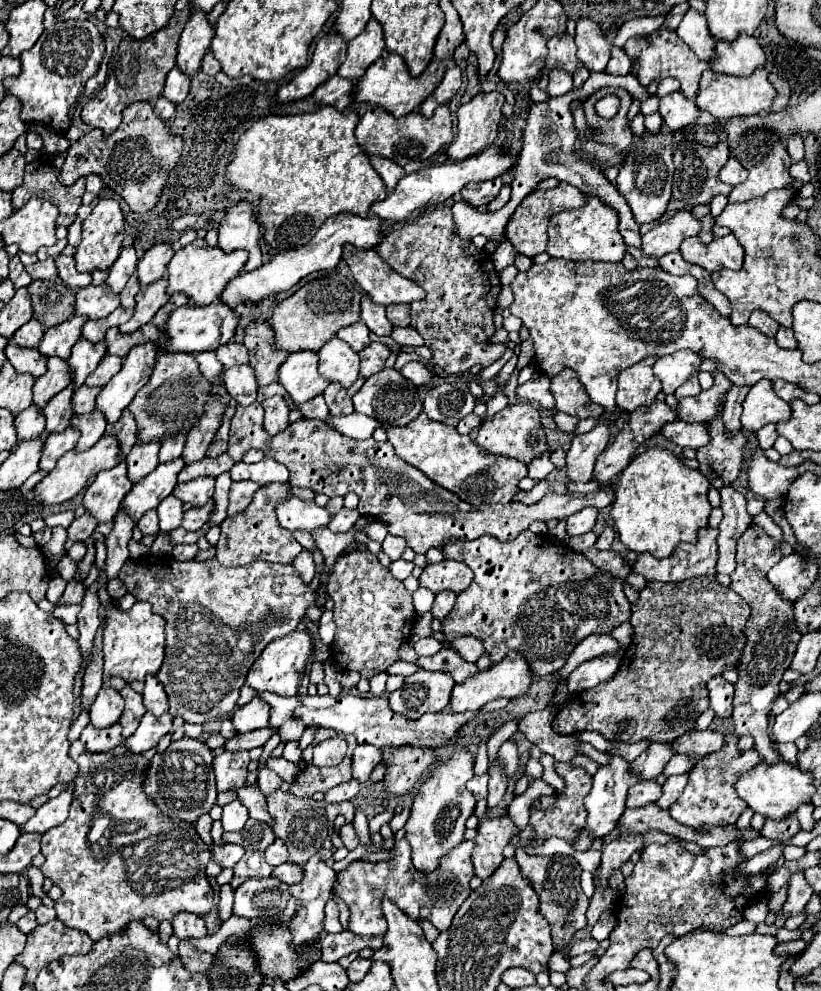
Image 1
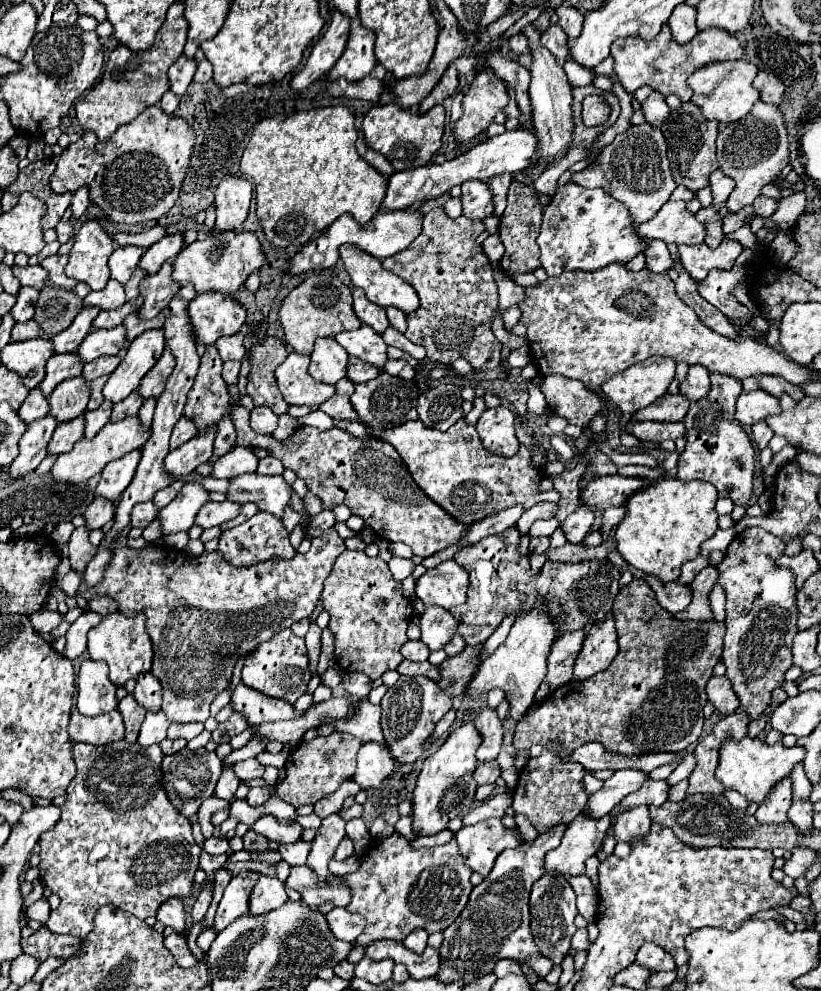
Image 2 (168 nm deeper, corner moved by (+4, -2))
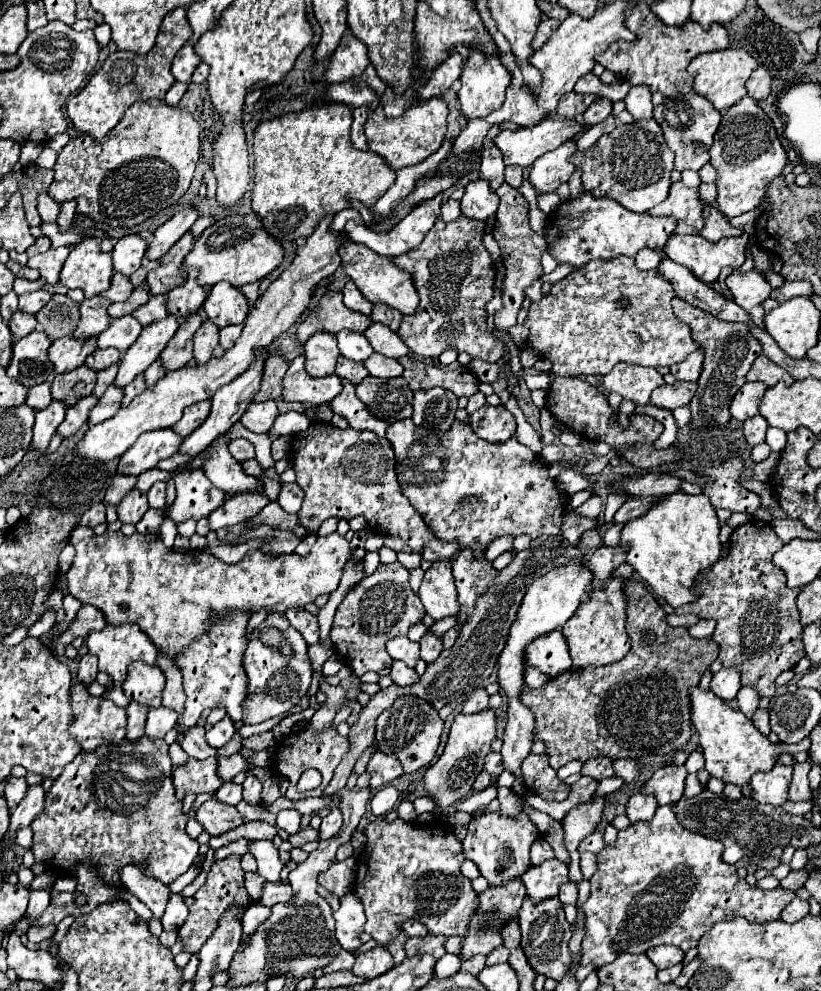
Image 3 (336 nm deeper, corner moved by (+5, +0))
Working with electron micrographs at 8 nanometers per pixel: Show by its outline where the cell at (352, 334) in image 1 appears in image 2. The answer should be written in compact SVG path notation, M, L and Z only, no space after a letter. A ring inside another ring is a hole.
M360 326L358 330L350 330L350 332L340 332L336 336L336 340L340 342L340 346L348 352L350 356L358 356L364 362L370 362L374 366L378 366L380 370L384 368L384 364L388 362L388 354L386 354L386 344L382 340L380 334L376 334L372 328L368 326Z

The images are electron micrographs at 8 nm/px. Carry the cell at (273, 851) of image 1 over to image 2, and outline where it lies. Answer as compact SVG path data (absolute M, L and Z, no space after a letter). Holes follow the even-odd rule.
M298 840L298 842L294 842L294 844L280 844L278 852L280 852L282 860L288 862L290 866L304 866L310 848L312 848L312 842Z

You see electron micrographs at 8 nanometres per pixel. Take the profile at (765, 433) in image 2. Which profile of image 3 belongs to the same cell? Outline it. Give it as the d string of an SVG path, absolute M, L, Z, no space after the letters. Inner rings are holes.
M761 414L749 418L743 422L743 434L745 434L745 440L755 446L755 444L761 444L765 442L765 430L767 430L767 422Z

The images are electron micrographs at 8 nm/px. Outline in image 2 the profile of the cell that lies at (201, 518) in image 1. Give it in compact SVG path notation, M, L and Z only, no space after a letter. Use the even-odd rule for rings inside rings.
M224 500L224 502L208 502L204 504L204 508L200 508L198 516L196 516L196 524L202 528L212 528L212 526L220 526L226 520L232 520L240 514L240 504Z

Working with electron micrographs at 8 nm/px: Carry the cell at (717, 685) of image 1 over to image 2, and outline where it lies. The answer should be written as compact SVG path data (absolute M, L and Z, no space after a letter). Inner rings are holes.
M712 676L706 686L708 700L714 704L714 710L720 712L722 716L732 714L738 708L736 694L732 692L732 686L728 684L726 676Z

